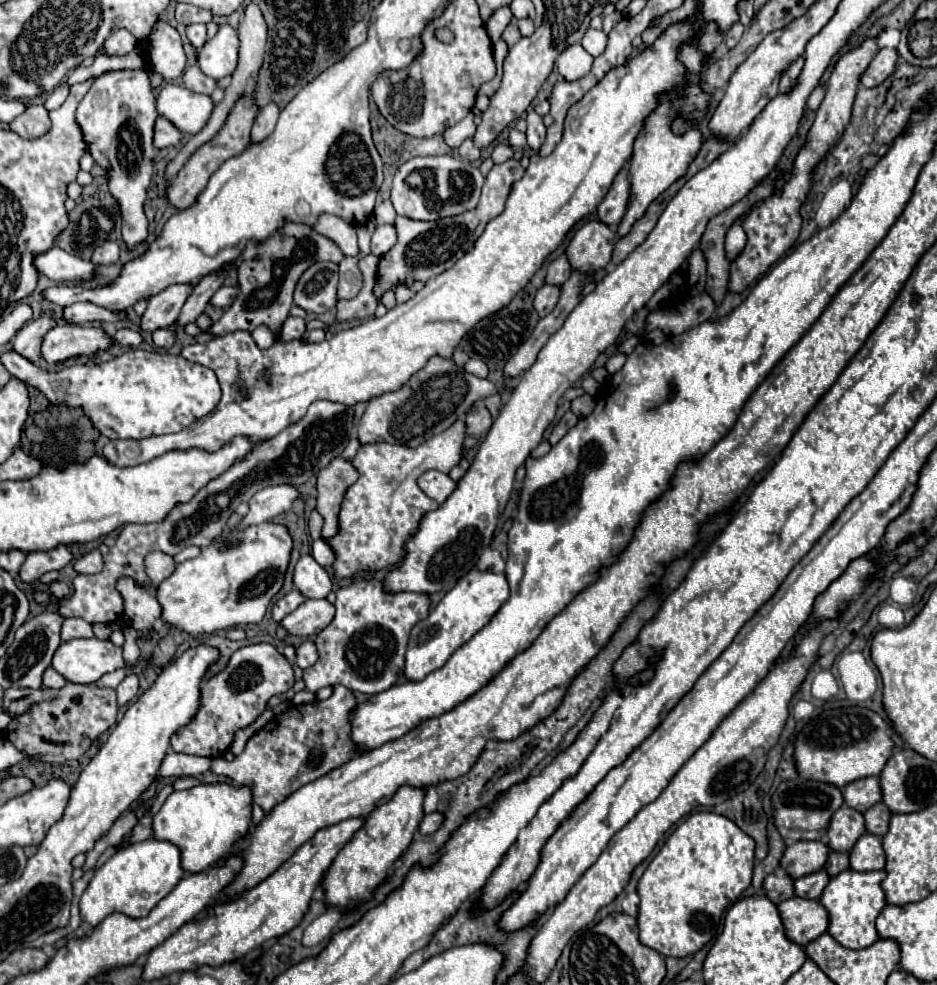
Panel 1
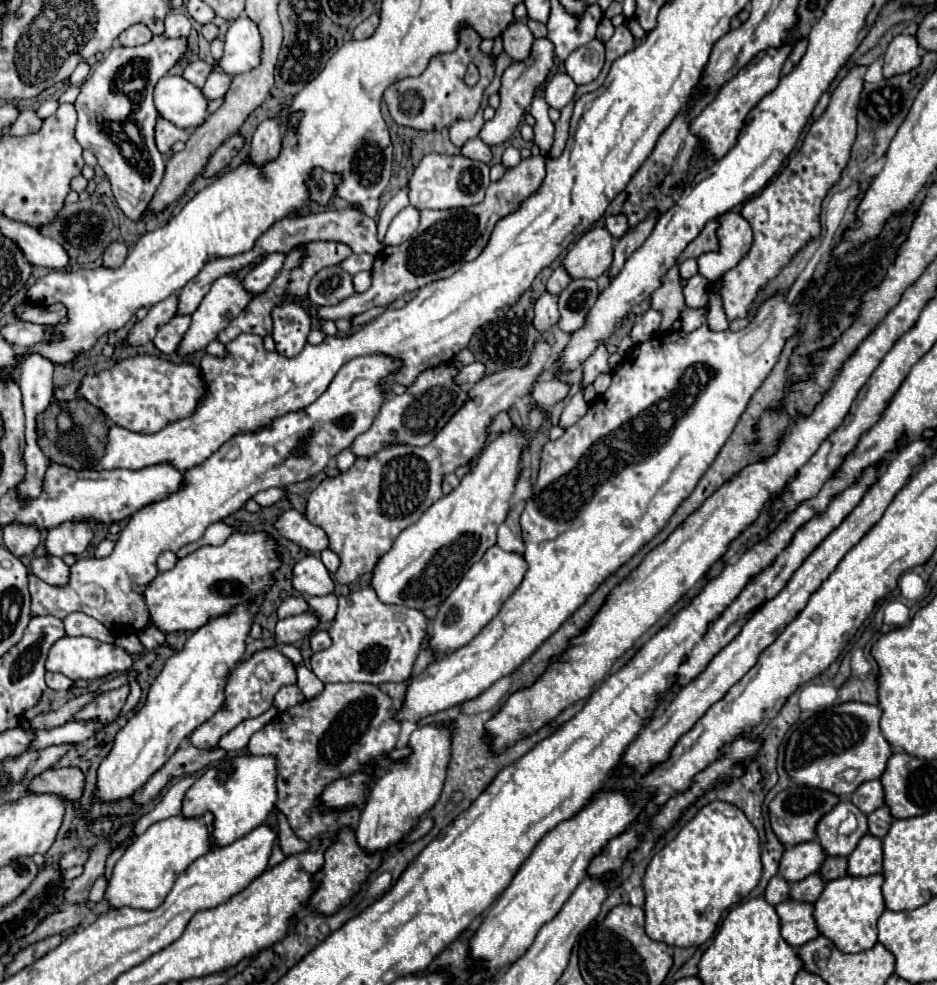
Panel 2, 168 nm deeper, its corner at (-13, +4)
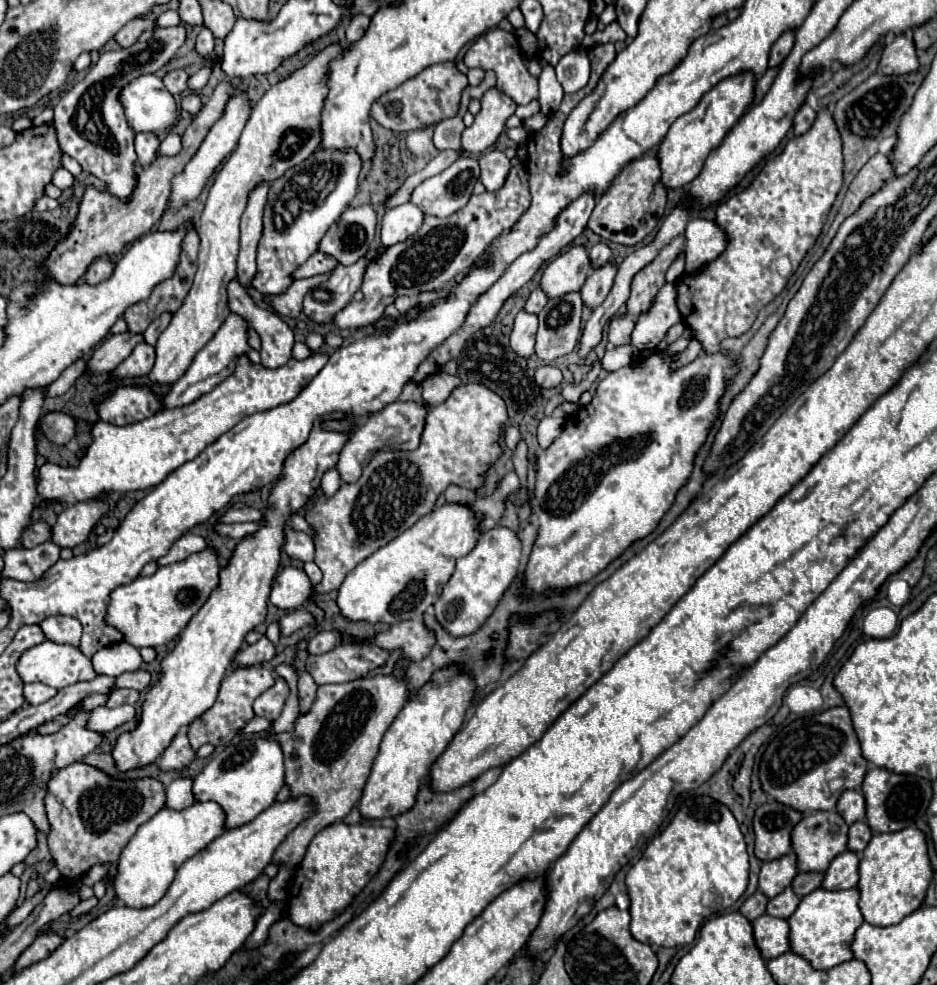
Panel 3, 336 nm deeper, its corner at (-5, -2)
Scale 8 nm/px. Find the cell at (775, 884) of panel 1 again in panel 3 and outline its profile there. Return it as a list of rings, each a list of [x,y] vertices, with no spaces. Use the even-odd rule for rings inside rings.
[[[760,890],[756,894],[752,894],[740,908],[740,912],[748,918],[748,920],[756,920],[758,916],[762,916],[766,912],[768,906],[768,896],[764,896]]]

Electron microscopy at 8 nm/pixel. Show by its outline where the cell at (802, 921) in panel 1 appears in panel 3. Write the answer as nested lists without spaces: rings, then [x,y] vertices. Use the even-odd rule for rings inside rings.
[[[764,914],[764,916],[756,918],[752,922],[752,926],[754,926],[756,944],[764,958],[772,960],[790,950],[790,936],[788,936],[790,928],[788,928],[786,920]]]

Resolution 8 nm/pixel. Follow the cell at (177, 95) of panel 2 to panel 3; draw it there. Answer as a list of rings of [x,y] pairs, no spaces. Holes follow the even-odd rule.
[[[146,74],[132,80],[120,94],[126,118],[136,132],[166,132],[178,122],[178,106],[162,78]]]

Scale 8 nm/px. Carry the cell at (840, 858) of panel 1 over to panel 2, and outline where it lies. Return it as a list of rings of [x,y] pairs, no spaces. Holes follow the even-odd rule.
[[[826,858],[824,864],[818,870],[820,878],[824,882],[830,882],[834,878],[842,878],[846,876],[846,858]]]

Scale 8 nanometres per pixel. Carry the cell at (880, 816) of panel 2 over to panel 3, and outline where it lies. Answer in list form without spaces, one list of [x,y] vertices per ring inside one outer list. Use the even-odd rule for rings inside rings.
[[[854,822],[850,826],[850,832],[848,832],[848,848],[860,854],[868,846],[870,838],[872,838],[872,830],[868,828],[868,824],[866,822]]]

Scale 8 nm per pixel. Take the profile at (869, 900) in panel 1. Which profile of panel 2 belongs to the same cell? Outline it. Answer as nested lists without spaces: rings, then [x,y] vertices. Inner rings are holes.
[[[880,874],[836,878],[824,886],[820,898],[814,902],[814,920],[818,932],[832,940],[840,952],[854,954],[868,950],[876,944],[876,922],[884,912],[884,898],[880,890],[882,882],[884,878],[880,878]]]

